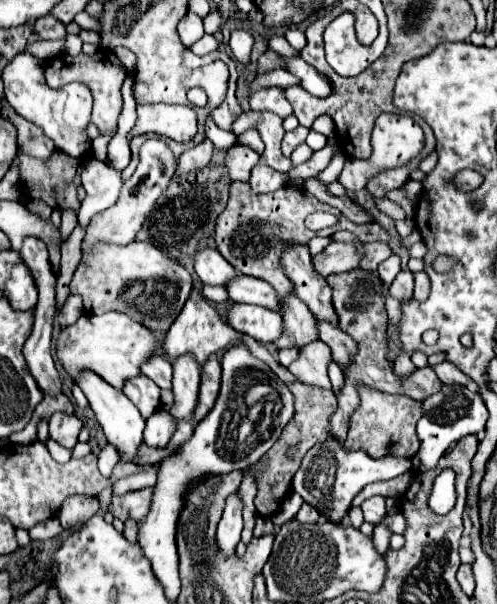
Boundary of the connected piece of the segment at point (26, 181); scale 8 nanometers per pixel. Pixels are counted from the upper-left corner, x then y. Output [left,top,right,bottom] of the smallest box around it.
[19,152,87,210]

